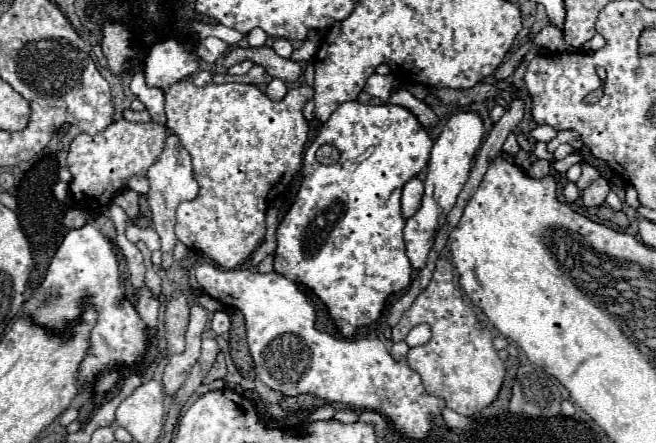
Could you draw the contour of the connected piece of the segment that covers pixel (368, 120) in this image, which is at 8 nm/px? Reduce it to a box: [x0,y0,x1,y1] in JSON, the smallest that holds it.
[274,101,432,339]

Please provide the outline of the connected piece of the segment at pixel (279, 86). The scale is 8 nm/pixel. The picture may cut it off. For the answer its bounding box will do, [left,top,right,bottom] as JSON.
[266,79,286,101]

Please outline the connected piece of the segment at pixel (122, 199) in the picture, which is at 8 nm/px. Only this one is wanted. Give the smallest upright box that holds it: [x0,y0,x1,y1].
[114,189,138,221]

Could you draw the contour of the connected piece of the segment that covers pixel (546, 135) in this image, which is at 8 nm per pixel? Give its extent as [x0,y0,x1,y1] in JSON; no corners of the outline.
[528,125,558,143]

